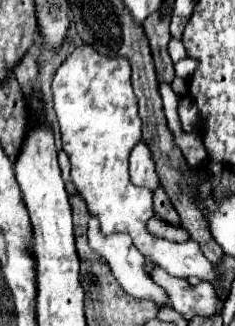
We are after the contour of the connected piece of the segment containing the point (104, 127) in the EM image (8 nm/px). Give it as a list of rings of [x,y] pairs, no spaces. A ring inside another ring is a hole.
[[[83,43],[57,67],[51,91],[61,127],[63,151],[71,161],[73,185],[83,195],[89,213],[99,219],[101,233],[127,233],[143,257],[151,259],[173,277],[199,277],[217,285],[219,273],[205,255],[201,255],[199,243],[175,243],[147,229],[147,221],[155,215],[153,191],[129,181],[129,153],[141,139],[141,119],[137,113],[137,97],[131,87],[129,61],[123,57],[97,55],[93,47]]]

